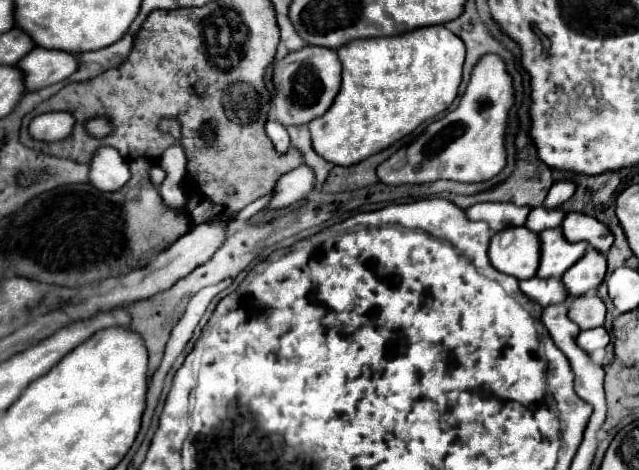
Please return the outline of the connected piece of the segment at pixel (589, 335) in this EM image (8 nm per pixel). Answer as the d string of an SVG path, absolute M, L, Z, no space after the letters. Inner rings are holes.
M594 327L594 329L586 329L586 331L580 331L578 335L578 345L586 351L586 353L592 353L600 347L606 347L610 341L610 335L604 327Z

